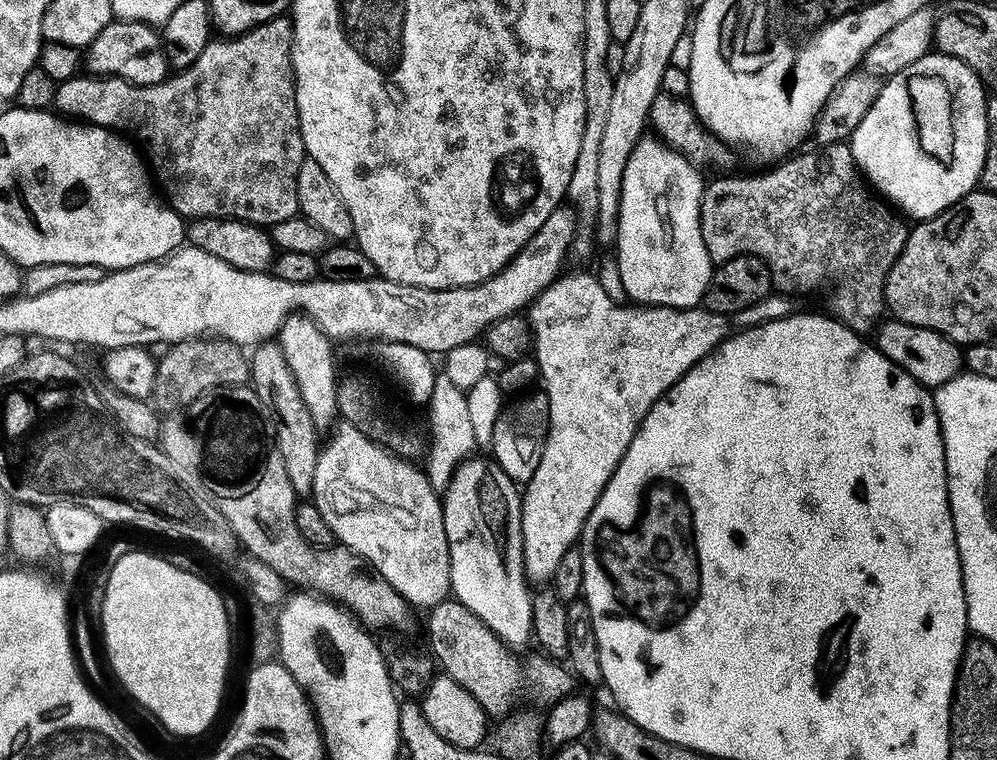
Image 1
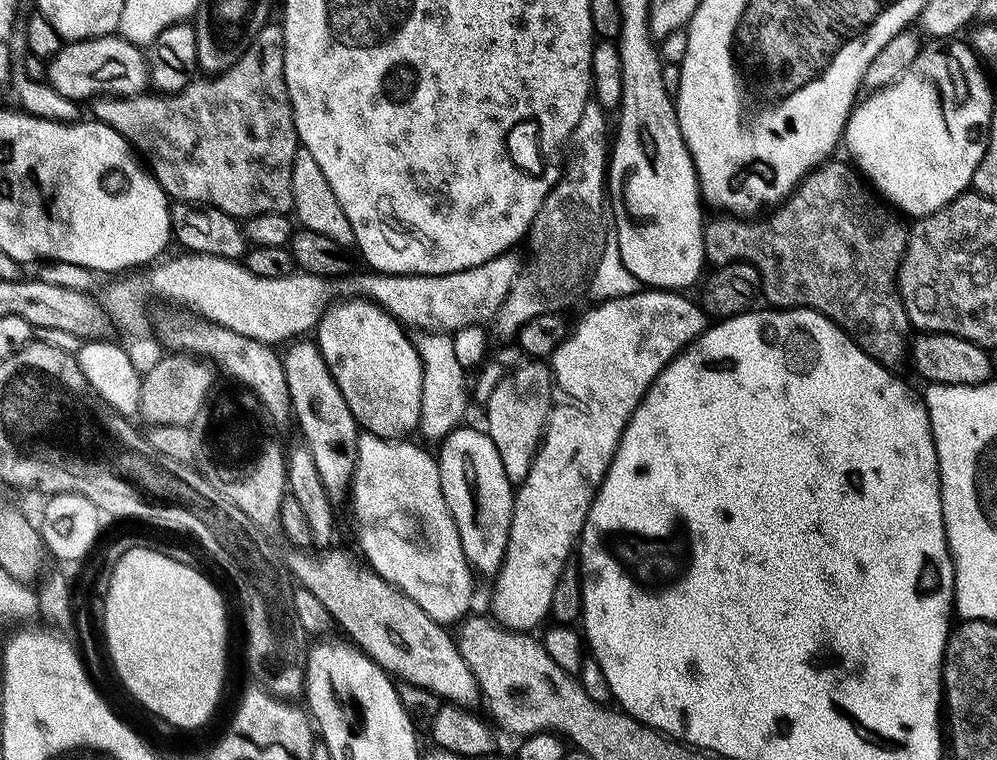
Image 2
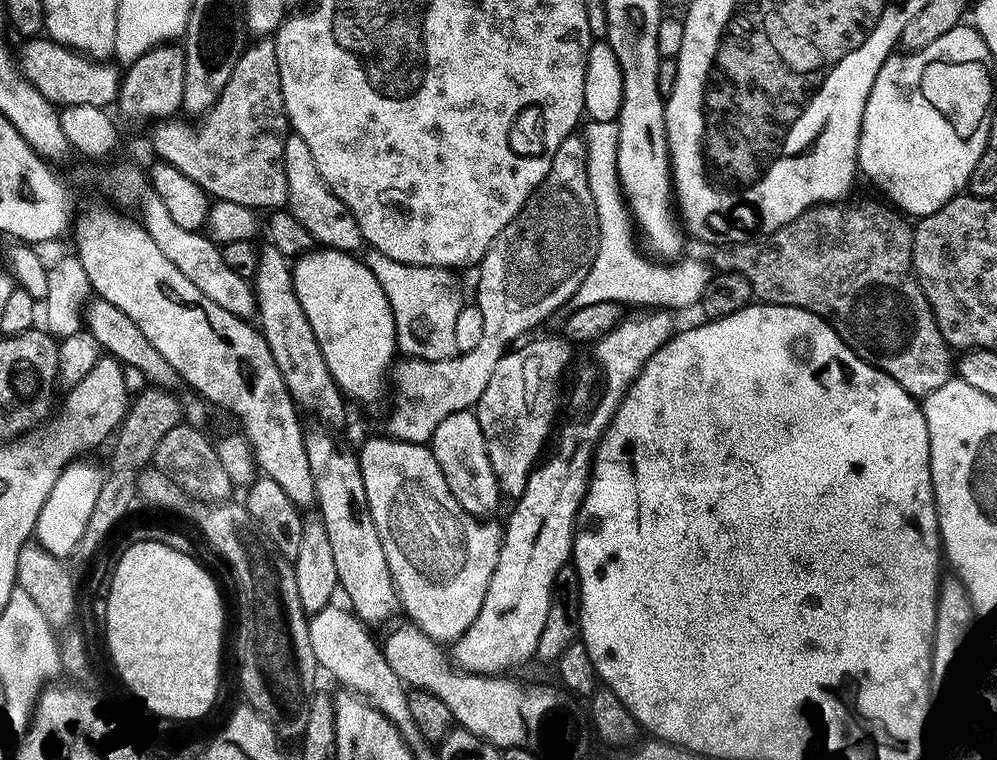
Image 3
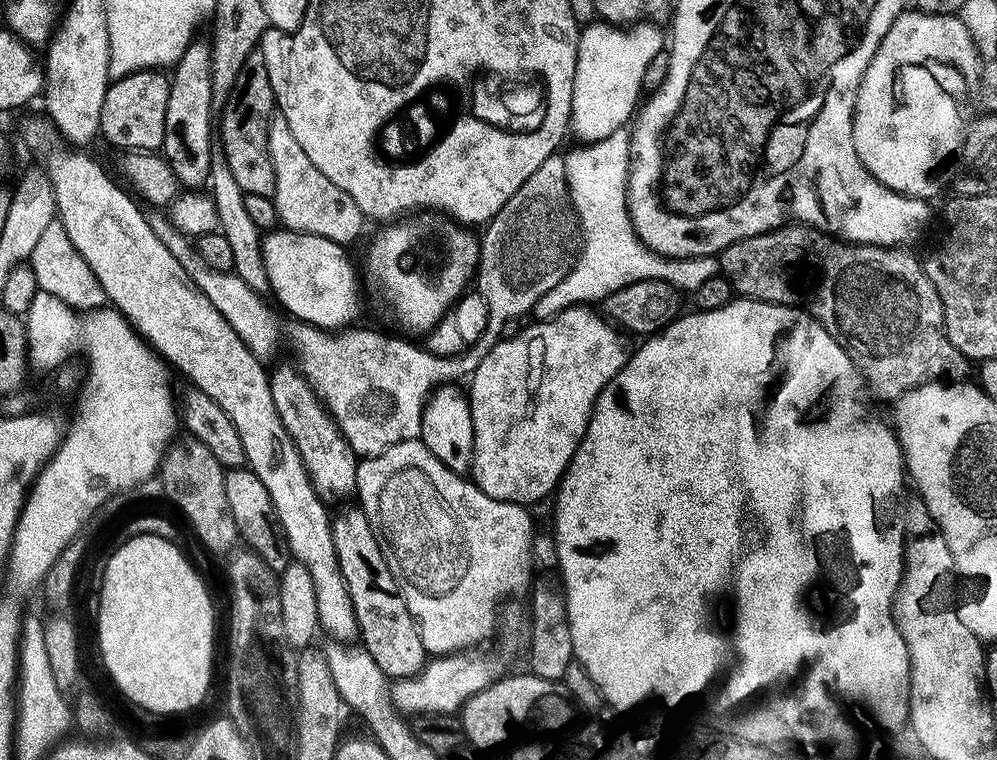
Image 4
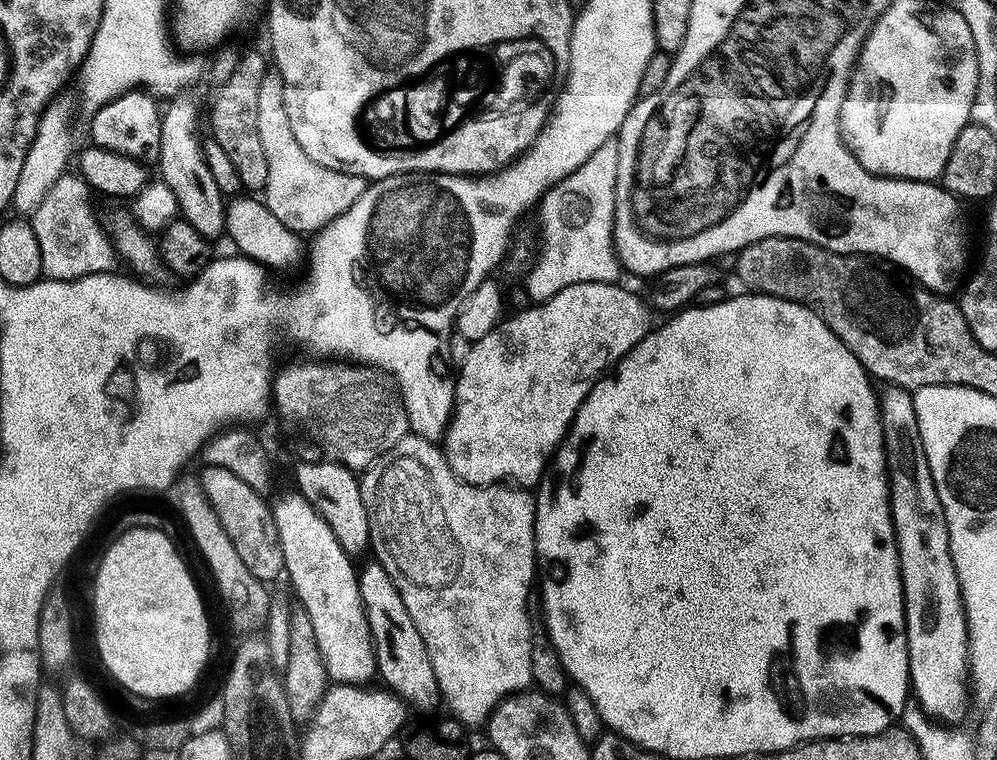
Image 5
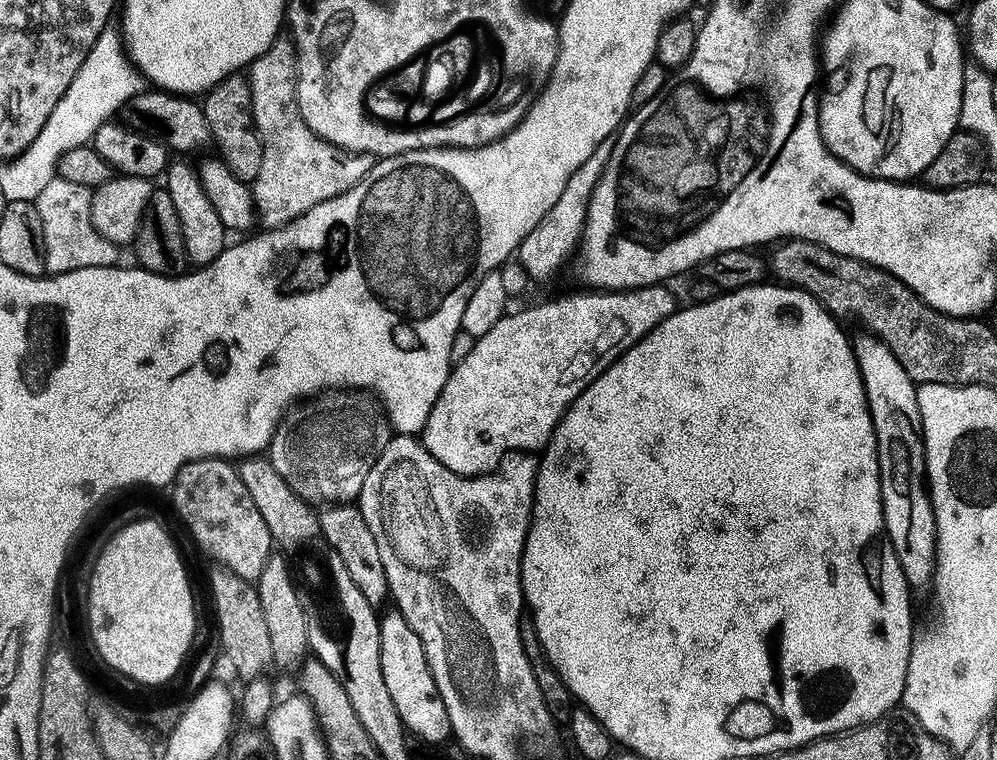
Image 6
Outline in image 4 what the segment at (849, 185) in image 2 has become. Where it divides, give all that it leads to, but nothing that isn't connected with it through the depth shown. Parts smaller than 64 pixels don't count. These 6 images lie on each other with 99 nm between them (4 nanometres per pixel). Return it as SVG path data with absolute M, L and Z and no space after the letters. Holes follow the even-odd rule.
M793 222L785 224L783 228L776 228L772 232L763 232L757 236L734 242L719 253L718 259L720 262L720 275L732 284L732 291L737 297L750 301L761 300L771 304L785 304L791 308L802 308L805 312L809 312L841 346L848 349L848 357L864 373L875 391L877 388L882 395L889 396L889 401L895 402L900 397L905 396L907 392L917 392L919 388L927 384L947 380L952 382L963 381L967 377L964 375L967 374L968 367L970 367L968 357L963 356L958 350L958 346L954 346L954 342L950 342L950 338L946 334L942 298L938 298L938 290L934 290L934 282L930 282L930 278L924 272L923 263L919 259L915 260L908 252L911 251L905 250L903 247L879 248L873 244L850 244L843 240L837 240L834 236L827 236L826 233L819 232L817 228L810 228Z

